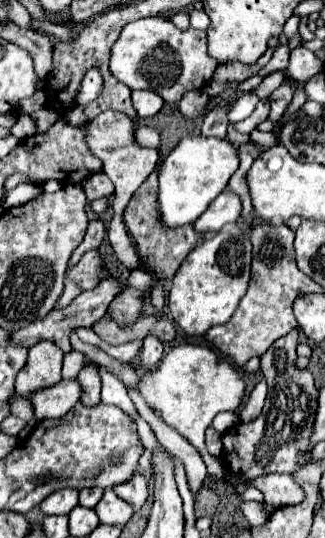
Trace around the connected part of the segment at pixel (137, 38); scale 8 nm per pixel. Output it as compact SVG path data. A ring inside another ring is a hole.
M164 16L142 18L124 26L118 42L110 50L110 72L130 90L154 90L168 104L180 102L188 90L204 88L216 70L216 62L208 56L206 32L178 30Z

